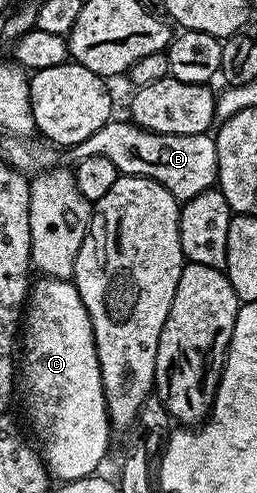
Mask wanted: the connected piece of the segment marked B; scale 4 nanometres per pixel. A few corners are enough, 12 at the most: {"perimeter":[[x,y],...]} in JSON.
{"perimeter":[[110,120],[70,161],[110,158],[179,202],[217,184],[216,139]]}

